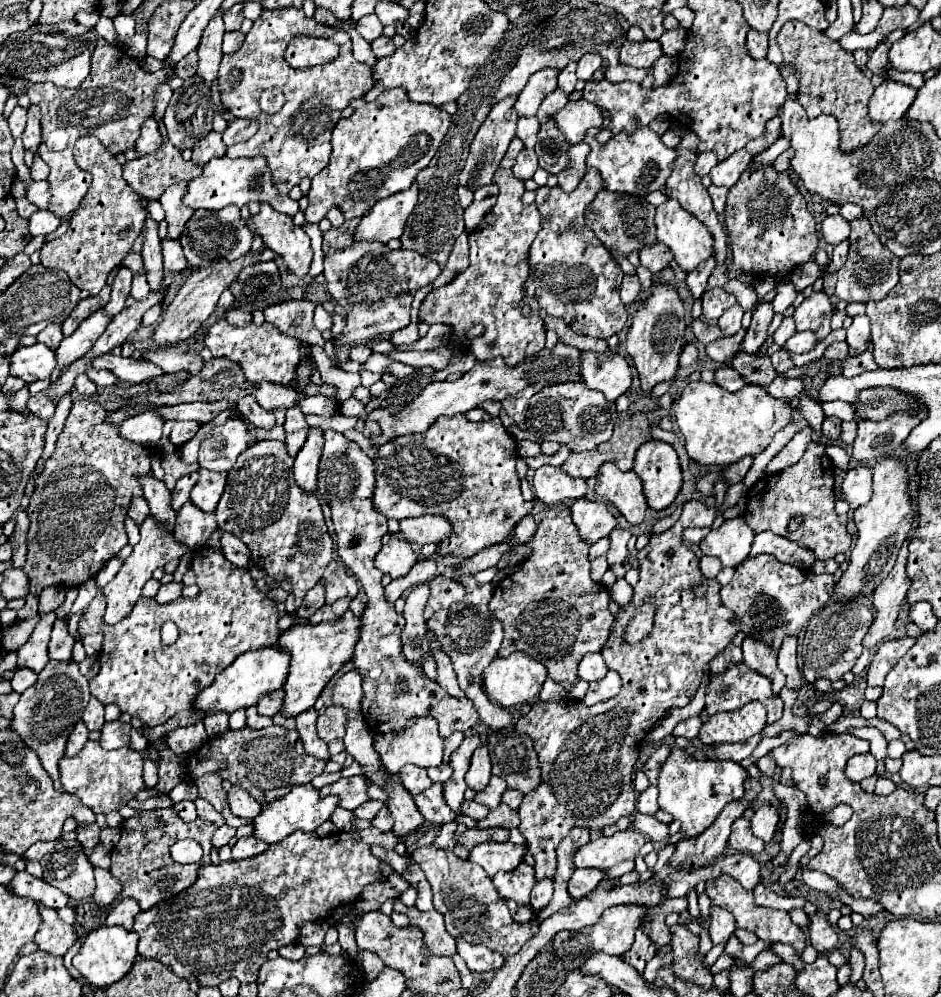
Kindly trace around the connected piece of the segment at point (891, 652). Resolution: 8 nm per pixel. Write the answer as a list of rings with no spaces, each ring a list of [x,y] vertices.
[[[907,636],[907,638],[897,638],[897,640],[889,640],[883,642],[877,650],[877,654],[873,656],[873,662],[869,666],[869,674],[867,674],[867,684],[869,686],[883,686],[887,672],[897,664],[897,660],[913,646],[915,638]]]

